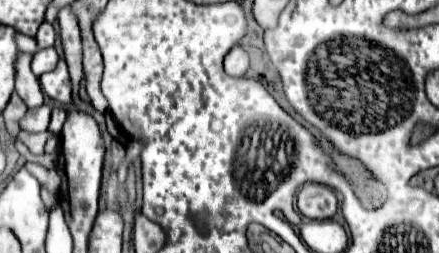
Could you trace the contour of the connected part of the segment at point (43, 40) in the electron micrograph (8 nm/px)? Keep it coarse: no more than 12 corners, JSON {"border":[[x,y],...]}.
{"border":[[47,21],[35,35],[39,49],[53,47],[55,33]]}

